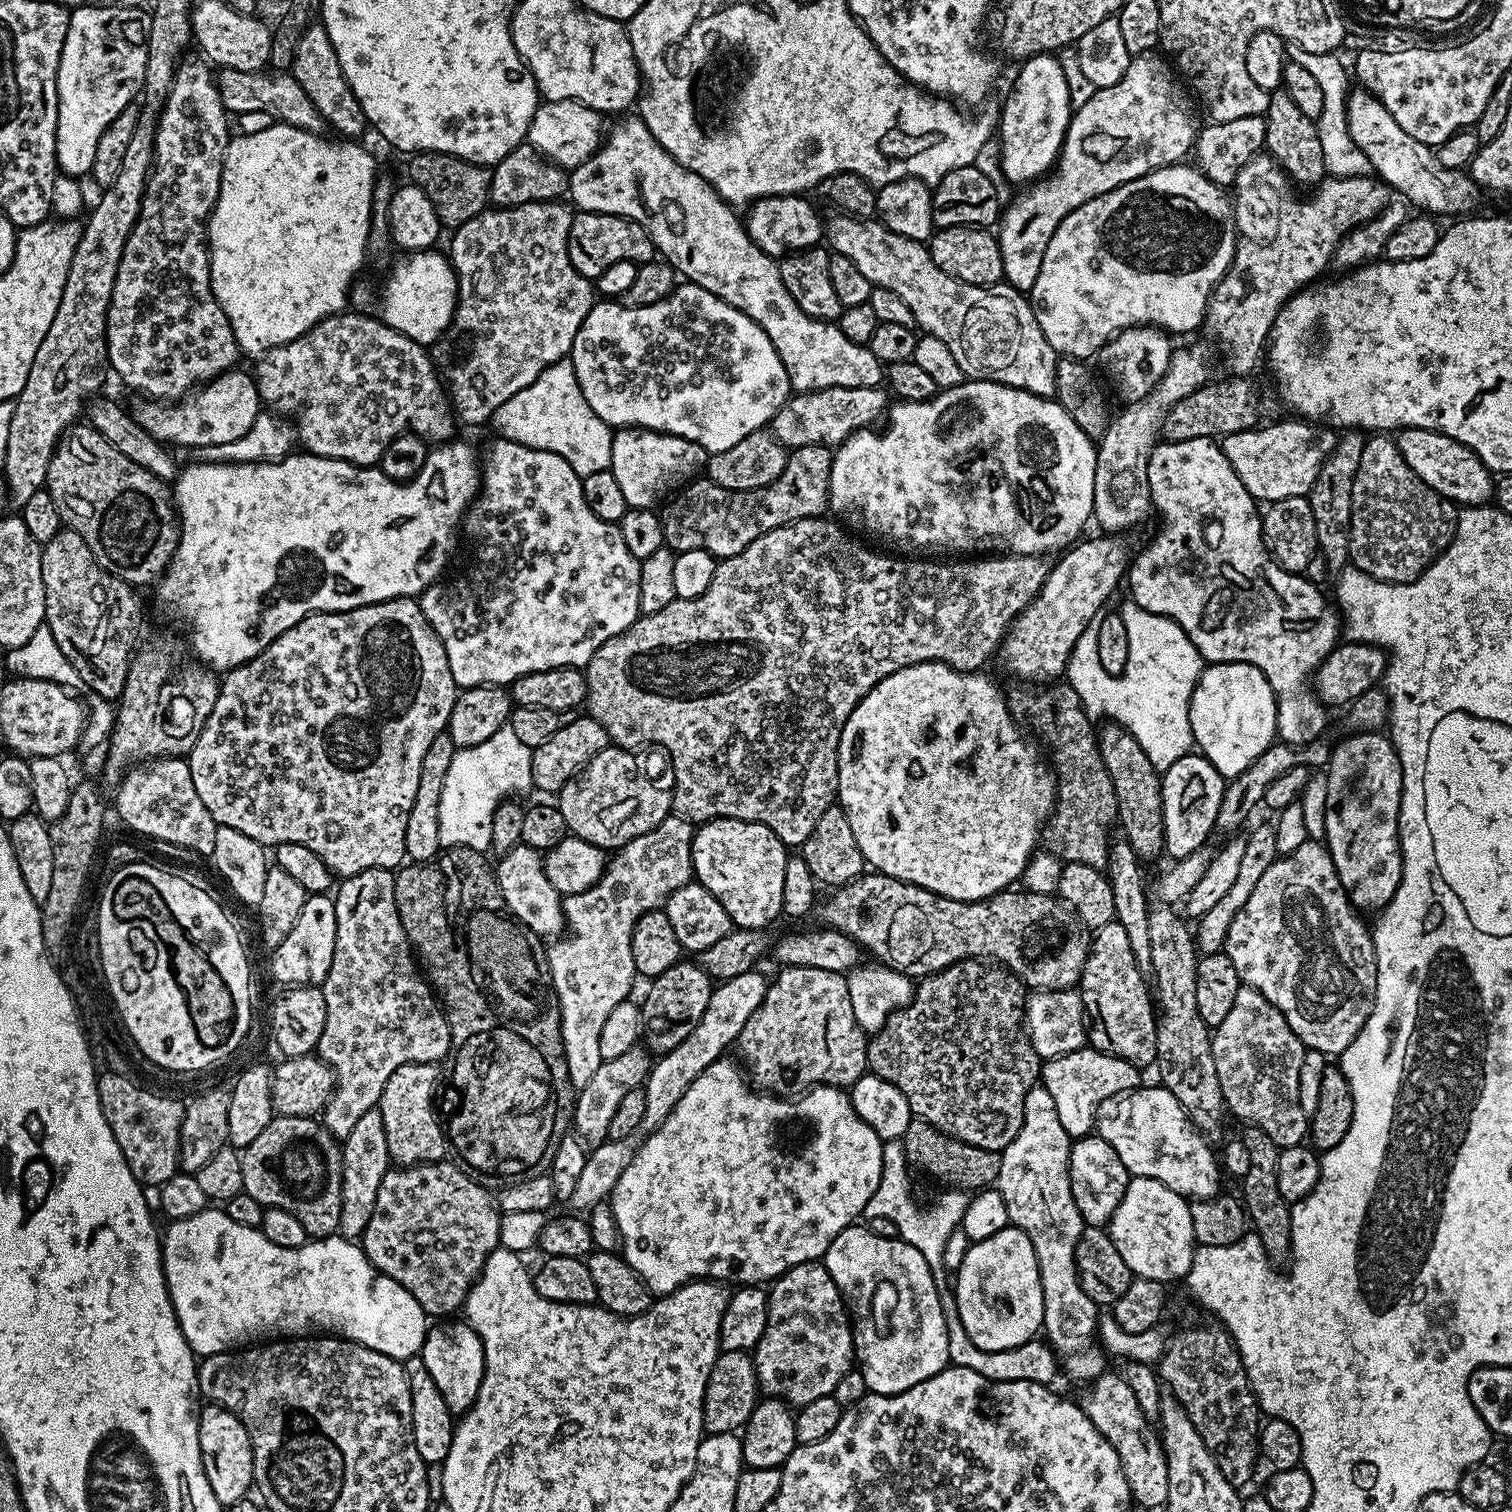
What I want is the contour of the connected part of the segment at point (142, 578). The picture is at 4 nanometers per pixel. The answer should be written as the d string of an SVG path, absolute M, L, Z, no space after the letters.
M77 422L61 434L56 452L50 458L46 491L50 498L54 498L61 521L86 538L86 546L90 546L94 558L110 574L133 586L152 586L168 569L180 540L174 496L169 485L150 474L150 470L138 466L138 462L130 462L126 454L110 446L110 442L106 442L106 438L102 438L102 434L98 434L91 424Z

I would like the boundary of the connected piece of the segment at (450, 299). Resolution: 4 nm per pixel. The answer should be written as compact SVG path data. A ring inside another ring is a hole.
M425 250L423 252L410 252L401 255L401 260L392 268L388 281L384 284L384 297L380 300L379 319L386 326L390 326L395 332L406 334L414 342L425 346L431 346L444 335L444 332L452 324L452 316L456 312L458 303L458 277L452 268L452 262L443 251Z

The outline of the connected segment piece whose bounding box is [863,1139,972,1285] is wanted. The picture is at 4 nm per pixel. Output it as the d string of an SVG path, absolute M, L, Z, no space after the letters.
M884 1141L882 1177L879 1179L878 1189L874 1190L869 1202L863 1207L863 1219L870 1221L874 1218L888 1218L894 1222L898 1226L899 1239L914 1246L922 1254L931 1270L935 1285L943 1285L948 1281L948 1274L943 1268L955 1272L962 1264L962 1258L966 1256L970 1237L958 1227L963 1223L965 1210L968 1209L972 1196L971 1193L960 1189L945 1189L942 1199L926 1208L920 1208L912 1198L908 1172L910 1173L910 1170L905 1158L903 1141Z

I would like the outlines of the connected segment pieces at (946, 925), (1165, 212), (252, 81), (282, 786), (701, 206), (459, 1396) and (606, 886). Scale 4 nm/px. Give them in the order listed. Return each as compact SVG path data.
M865 874L848 884L839 885L833 891L836 893L824 905L819 905L818 912L820 910L827 927L845 932L865 953L873 952L876 955L873 957L879 963L894 966L896 971L909 978L931 976L951 964L979 958L985 962L995 962L1032 990L1076 988L1090 951L1089 933L1076 913L1055 895L1016 891L996 892L986 900L955 900L893 876Z
M1181 162L1156 168L1142 178L1134 178L1106 194L1096 196L1090 202L1075 208L1054 230L1046 246L1046 254L1042 258L1042 270L1038 270L1038 282L1034 282L1030 293L1030 303L1038 318L1038 326L1042 326L1046 342L1050 342L1052 349L1061 357L1087 361L1088 356L1095 357L1100 349L1124 328L1155 326L1165 333L1173 334L1172 332L1192 332L1203 325L1208 300L1218 281L1231 266L1236 253L1236 223L1232 213L1232 201L1226 195L1225 189L1204 176L1198 167L1187 168L1186 165L1187 163Z
M233 68L219 69L214 83L229 113L264 112L267 116L271 116L273 121L288 124L292 128L300 128L304 132L320 134L325 131L326 125L322 114L318 114L314 102L310 102L306 90L302 90L302 86L298 86L298 82L292 75L276 74L272 76L273 80L264 75L268 74L263 71L243 72Z
M415 599L387 600L345 612L311 612L302 618L302 622L290 626L290 630L270 642L262 654L231 669L223 677L214 710L210 710L210 718L206 718L206 726L202 726L198 742L186 757L190 778L194 778L194 790L198 790L202 806L210 810L219 827L238 830L246 834L246 838L254 838L265 846L306 846L314 850L314 854L318 854L318 858L322 858L324 865L337 877L347 878L371 868L399 869L406 860L406 818L410 818L410 806L414 806L414 794L418 794L422 758L426 758L430 742L447 729L450 710L454 710L457 695L446 650Z
M633 118L633 120L624 120L621 124L614 125L613 128L611 125L606 139L601 143L600 147L596 149L594 155L586 162L582 162L577 168L571 169L570 197L571 196L573 200L571 200L571 203L581 212L601 212L602 214L610 214L611 216L625 216L628 220L638 222L642 227L647 228L653 244L656 246L657 253L659 253L667 263L671 264L685 281L710 290L715 296L721 296L727 304L734 306L739 312L745 312L770 338L770 342L774 346L778 358L782 358L782 366L786 370L788 382L793 393L813 392L819 388L833 388L834 386L874 388L881 383L882 365L880 360L874 358L874 354L870 354L867 346L850 342L850 338L846 338L846 334L842 334L842 330L835 323L826 320L811 320L809 316L800 309L798 302L794 302L794 298L790 298L790 294L782 282L777 261L773 259L773 257L766 255L762 250L758 250L758 246L754 246L754 242L748 237L748 232L744 229L741 217L739 215L736 217L735 214L732 213L735 212L733 205L729 204L727 200L722 199L721 196L716 193L715 188L707 184L697 172L691 172L689 168L684 168L680 165L678 161L656 141L654 134L650 134L650 130L644 125L643 120Z
M463 1319L455 1320L433 1323L428 1329L424 1345L418 1355L424 1361L426 1370L430 1370L430 1378L434 1378L434 1386L442 1390L442 1398L446 1398L446 1406L454 1414L463 1414L476 1400L478 1386L482 1386L484 1347L478 1334Z
M670 814L654 830L626 842L616 856L607 861L602 878L598 883L591 884L582 894L563 897L564 919L566 928L572 931L572 936L565 940L557 939L556 945L547 949L548 971L550 983L556 992L556 1000L560 1003L560 1033L564 1043L564 1057L570 1074L573 1089L579 1090L594 1078L600 1065L600 1039L602 1026L606 1026L606 1018L610 1018L610 1010L633 994L632 983L638 980L634 966L634 950L632 935L638 918L647 912L663 909L674 890L693 883L692 870L692 833L693 821L685 820L683 816Z

